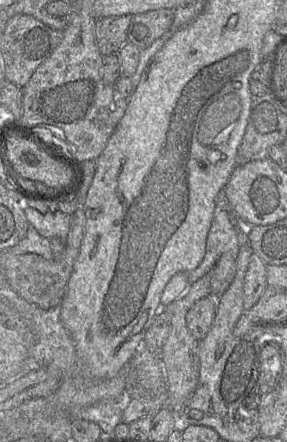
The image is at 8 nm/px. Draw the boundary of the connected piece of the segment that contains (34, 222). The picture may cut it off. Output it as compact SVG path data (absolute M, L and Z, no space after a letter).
M25 207L26 218L31 226L45 238L66 239L71 225L71 215L56 211L41 214L36 209Z

